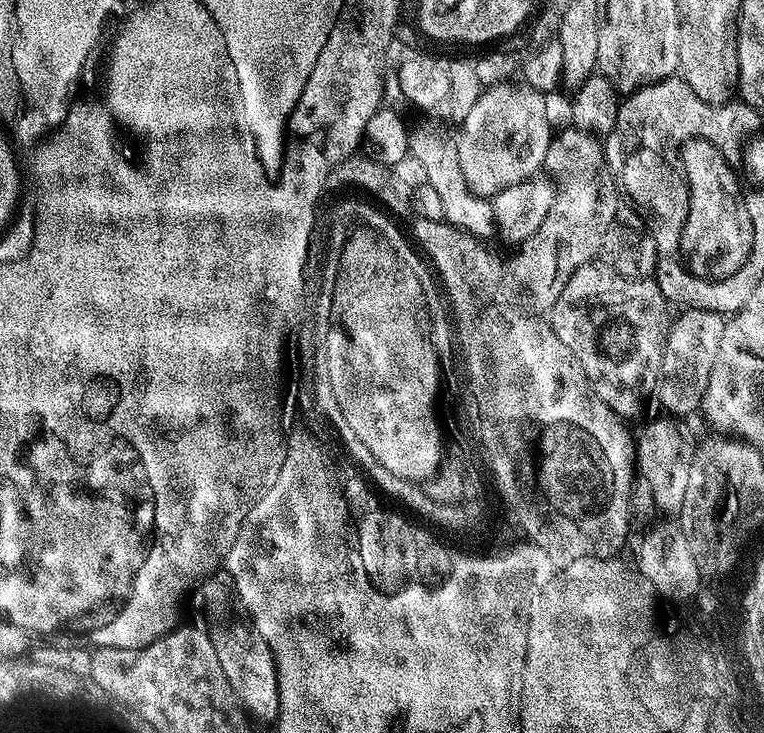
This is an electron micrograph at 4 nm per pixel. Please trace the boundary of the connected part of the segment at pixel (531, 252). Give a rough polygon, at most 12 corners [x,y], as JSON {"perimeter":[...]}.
{"perimeter":[[553,135],[554,206],[502,276],[511,307],[551,313],[599,257],[622,192],[603,143]]}

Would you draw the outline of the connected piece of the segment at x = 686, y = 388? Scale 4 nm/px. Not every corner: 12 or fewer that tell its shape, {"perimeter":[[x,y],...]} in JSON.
{"perimeter":[[690,308],[671,321],[655,399],[699,409],[725,317]]}

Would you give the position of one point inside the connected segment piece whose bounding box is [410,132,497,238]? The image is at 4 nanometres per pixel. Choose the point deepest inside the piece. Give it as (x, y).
(438, 157)

